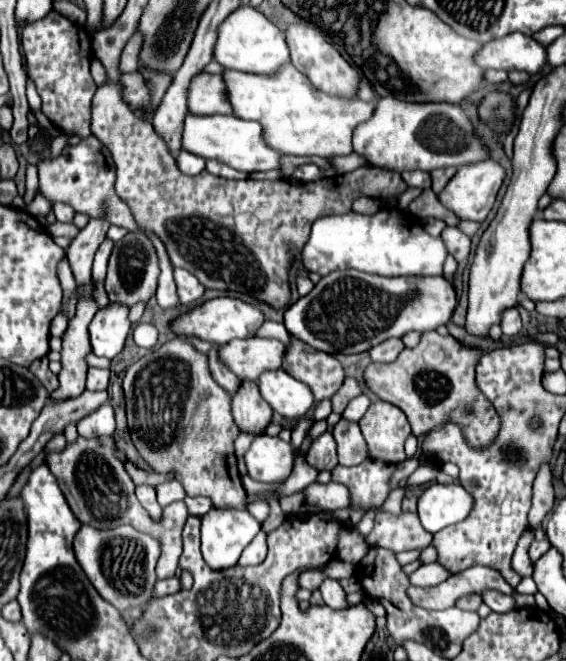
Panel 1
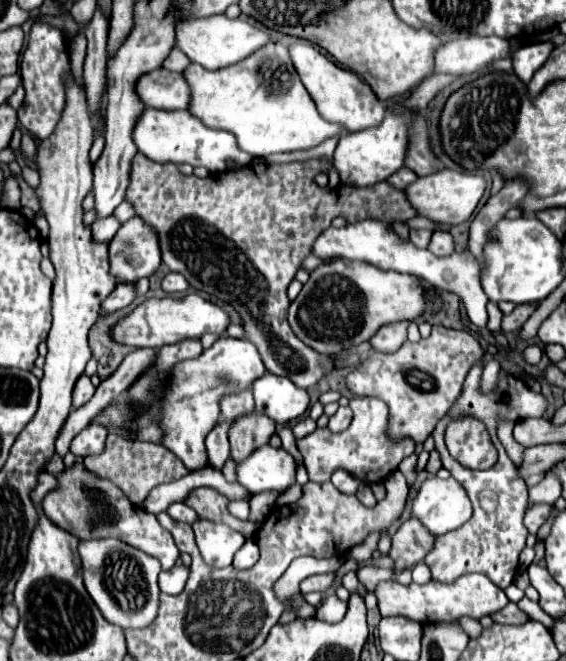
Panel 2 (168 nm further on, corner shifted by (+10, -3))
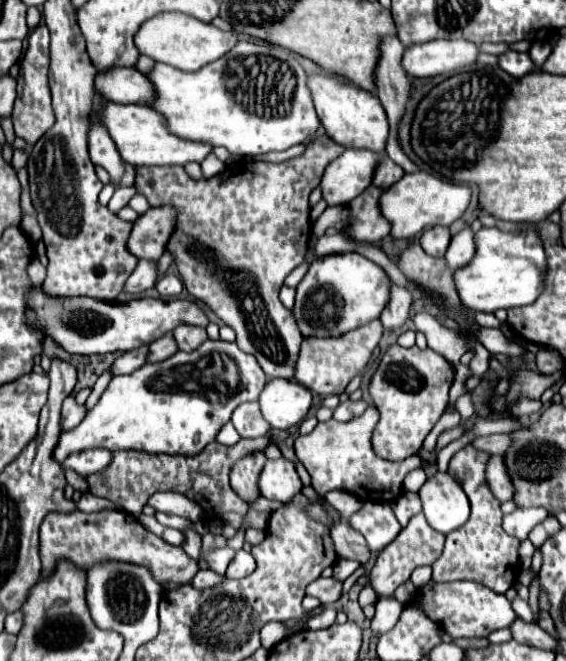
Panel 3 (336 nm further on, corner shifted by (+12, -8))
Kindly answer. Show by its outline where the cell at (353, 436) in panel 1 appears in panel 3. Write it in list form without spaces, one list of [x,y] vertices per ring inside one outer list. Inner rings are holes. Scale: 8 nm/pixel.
[[[344,399],[344,401],[334,409],[334,419],[336,419],[336,421],[350,421],[350,419],[358,417],[360,413],[364,413],[366,407],[368,407],[368,403],[366,403],[364,399],[360,399],[360,401]]]

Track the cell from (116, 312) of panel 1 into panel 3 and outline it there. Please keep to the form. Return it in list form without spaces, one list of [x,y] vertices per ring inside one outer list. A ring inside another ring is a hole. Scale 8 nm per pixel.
[[[140,259],[138,267],[130,275],[130,279],[126,281],[124,291],[126,293],[140,293],[144,289],[154,287],[156,281],[158,281],[158,263],[156,261],[144,261],[144,259]]]

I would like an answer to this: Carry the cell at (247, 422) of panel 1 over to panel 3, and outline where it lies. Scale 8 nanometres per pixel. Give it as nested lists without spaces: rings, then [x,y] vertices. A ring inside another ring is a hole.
[[[252,453],[252,455],[240,459],[230,473],[232,489],[246,503],[254,503],[260,497],[256,479],[260,477],[260,469],[264,467],[264,461],[266,461],[264,453]]]

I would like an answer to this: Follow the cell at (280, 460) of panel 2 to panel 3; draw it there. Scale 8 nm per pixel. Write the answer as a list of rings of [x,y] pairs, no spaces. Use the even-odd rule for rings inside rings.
[[[280,457],[276,461],[266,461],[262,475],[260,475],[260,493],[266,499],[288,503],[296,493],[302,491],[302,481],[296,473],[292,461]]]

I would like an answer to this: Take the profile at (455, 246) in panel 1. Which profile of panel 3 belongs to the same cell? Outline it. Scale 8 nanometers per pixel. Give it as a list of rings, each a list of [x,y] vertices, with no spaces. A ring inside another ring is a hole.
[[[436,225],[422,233],[420,237],[422,249],[432,257],[444,257],[448,245],[450,245],[450,229],[444,225]]]

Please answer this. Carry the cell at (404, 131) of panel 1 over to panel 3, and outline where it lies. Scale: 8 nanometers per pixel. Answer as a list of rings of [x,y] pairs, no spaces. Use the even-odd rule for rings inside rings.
[[[346,149],[338,159],[334,159],[320,181],[322,199],[328,205],[346,205],[358,197],[370,183],[374,167],[382,155],[372,151]]]

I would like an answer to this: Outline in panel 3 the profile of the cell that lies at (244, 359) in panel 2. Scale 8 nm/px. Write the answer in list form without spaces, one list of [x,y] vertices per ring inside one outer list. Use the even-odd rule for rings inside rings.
[[[208,339],[192,353],[178,351],[168,361],[144,363],[128,375],[114,375],[98,405],[86,413],[84,421],[60,435],[52,457],[56,457],[56,463],[62,463],[68,455],[94,447],[196,455],[216,439],[240,403],[258,401],[264,385],[266,375],[254,355],[240,351],[236,343]]]

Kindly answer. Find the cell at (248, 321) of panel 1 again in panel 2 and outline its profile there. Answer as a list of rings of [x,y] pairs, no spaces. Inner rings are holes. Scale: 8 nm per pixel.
[[[190,294],[184,298],[162,298],[162,300],[146,300],[132,314],[122,318],[112,336],[116,342],[132,346],[132,348],[160,348],[164,344],[178,344],[182,340],[198,340],[204,334],[226,334],[230,326],[230,316],[224,308],[214,302],[202,300],[198,294]]]

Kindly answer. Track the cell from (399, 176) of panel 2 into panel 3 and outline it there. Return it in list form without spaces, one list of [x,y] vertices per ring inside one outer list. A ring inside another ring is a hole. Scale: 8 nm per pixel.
[[[384,157],[380,165],[376,165],[376,173],[372,175],[372,185],[380,189],[388,189],[398,179],[402,179],[402,175],[404,175],[404,169],[400,169],[400,165],[396,165],[392,159]]]

